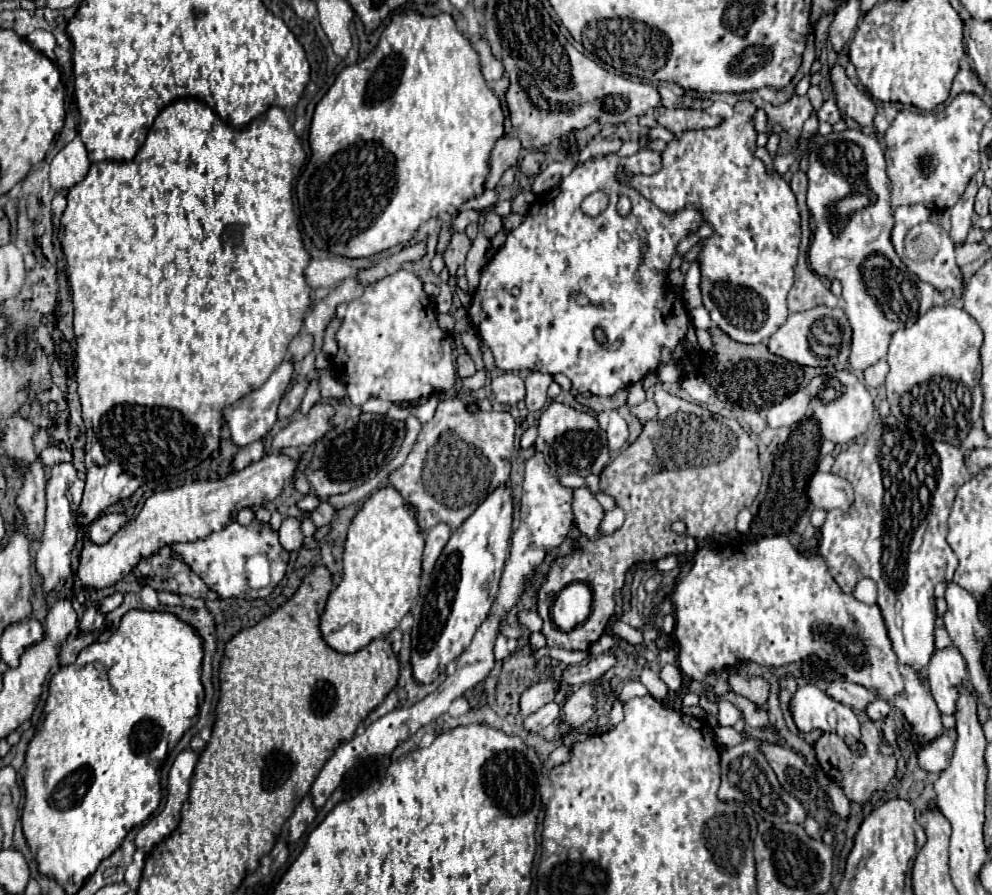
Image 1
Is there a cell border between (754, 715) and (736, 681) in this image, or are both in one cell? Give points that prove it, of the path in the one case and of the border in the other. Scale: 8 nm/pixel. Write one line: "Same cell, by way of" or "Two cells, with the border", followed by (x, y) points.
Two cells, with the border (730, 691), (736, 692), (737, 694), (740, 694), (741, 696), (748, 698), (757, 706), (766, 707)

